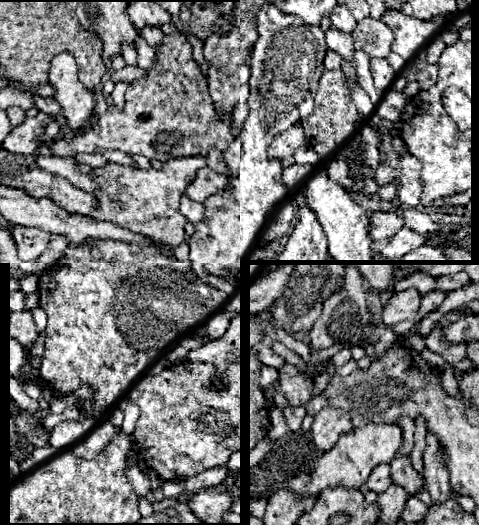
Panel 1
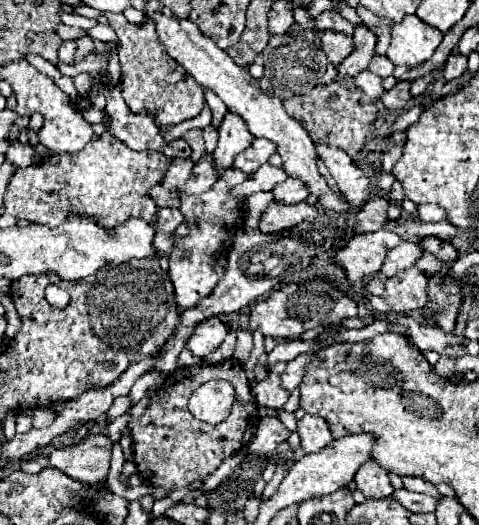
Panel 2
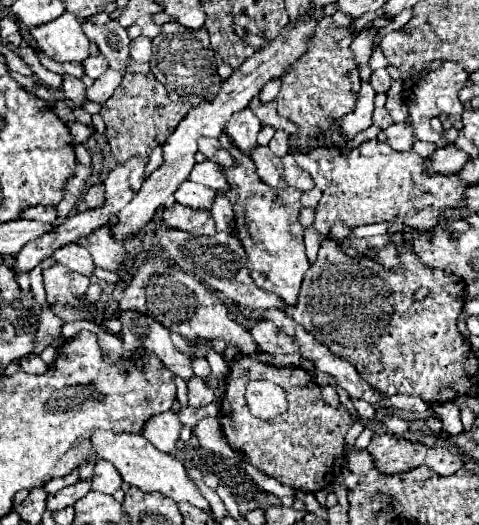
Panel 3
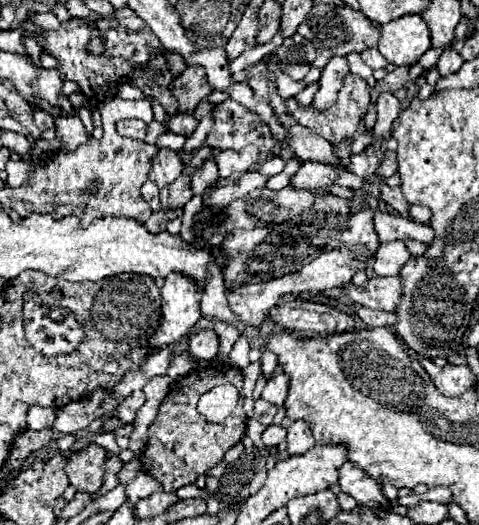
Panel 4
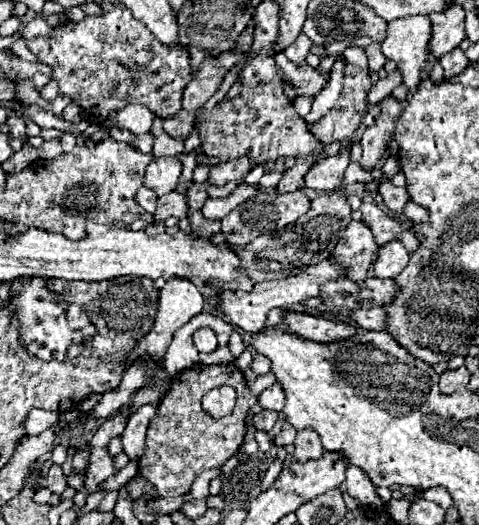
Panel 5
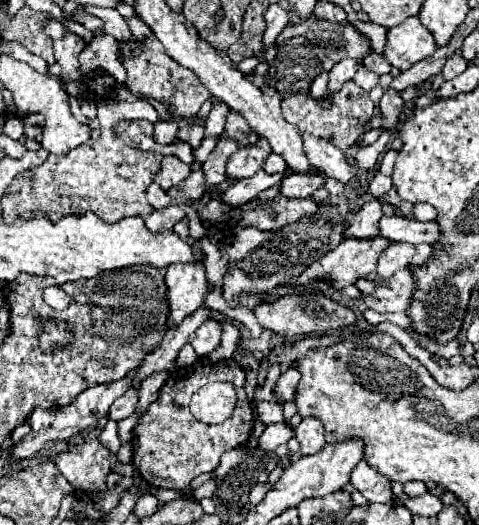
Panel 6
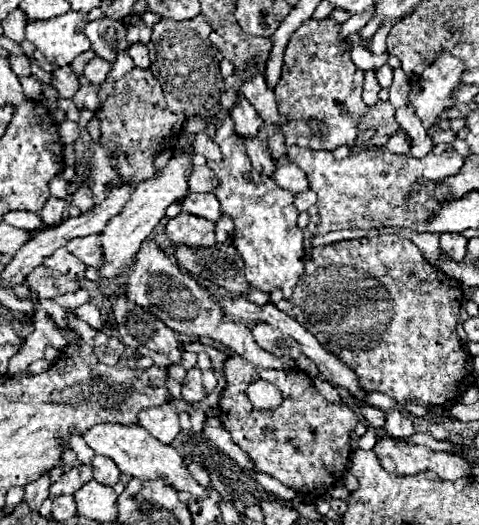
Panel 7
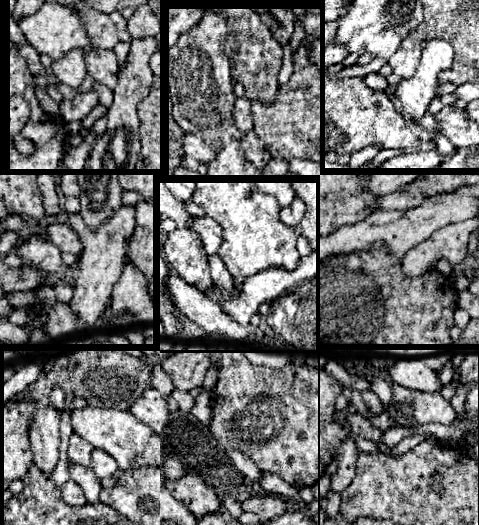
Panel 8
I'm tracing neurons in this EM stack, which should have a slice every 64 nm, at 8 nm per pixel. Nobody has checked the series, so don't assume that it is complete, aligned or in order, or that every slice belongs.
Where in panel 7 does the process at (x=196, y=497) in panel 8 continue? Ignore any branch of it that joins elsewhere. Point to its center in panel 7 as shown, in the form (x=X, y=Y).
(x=205, y=510)

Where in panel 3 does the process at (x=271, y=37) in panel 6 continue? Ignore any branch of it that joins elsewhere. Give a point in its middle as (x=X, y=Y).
(x=186, y=10)

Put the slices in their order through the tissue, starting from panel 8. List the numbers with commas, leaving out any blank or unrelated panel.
8, 1, 7, 3, 2, 6, 4, 5

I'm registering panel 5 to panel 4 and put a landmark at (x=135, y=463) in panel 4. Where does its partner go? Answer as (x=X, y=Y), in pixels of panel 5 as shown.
(x=131, y=467)

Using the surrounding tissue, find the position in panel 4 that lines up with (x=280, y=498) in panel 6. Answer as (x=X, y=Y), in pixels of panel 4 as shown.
(x=271, y=496)

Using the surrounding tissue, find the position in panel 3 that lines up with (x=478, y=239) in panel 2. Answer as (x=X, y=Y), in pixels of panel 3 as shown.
(x=0, y=239)

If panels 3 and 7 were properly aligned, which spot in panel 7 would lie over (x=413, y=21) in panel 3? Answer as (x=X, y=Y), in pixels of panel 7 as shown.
(x=420, y=15)

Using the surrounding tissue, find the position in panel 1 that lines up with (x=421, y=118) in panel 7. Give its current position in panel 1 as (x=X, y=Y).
(x=75, y=124)

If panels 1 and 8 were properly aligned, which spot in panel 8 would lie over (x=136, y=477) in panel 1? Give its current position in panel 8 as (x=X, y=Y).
(x=340, y=478)

